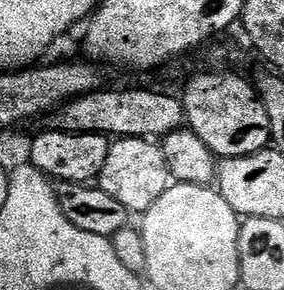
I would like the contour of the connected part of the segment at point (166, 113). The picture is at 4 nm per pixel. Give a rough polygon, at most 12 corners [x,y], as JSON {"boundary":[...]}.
{"boundary":[[110,89],[55,114],[61,133],[163,139],[185,128],[179,96]]}

